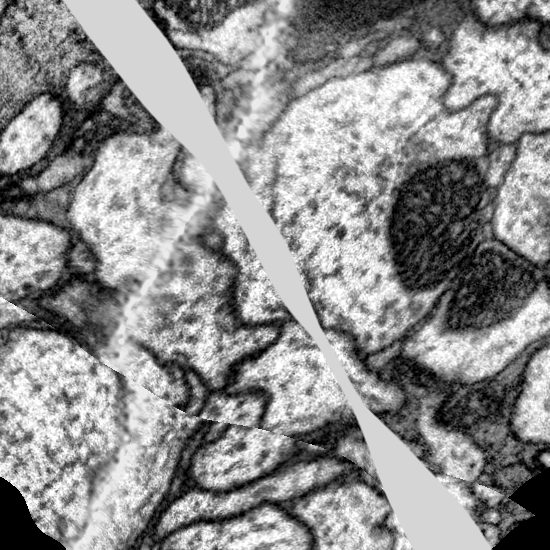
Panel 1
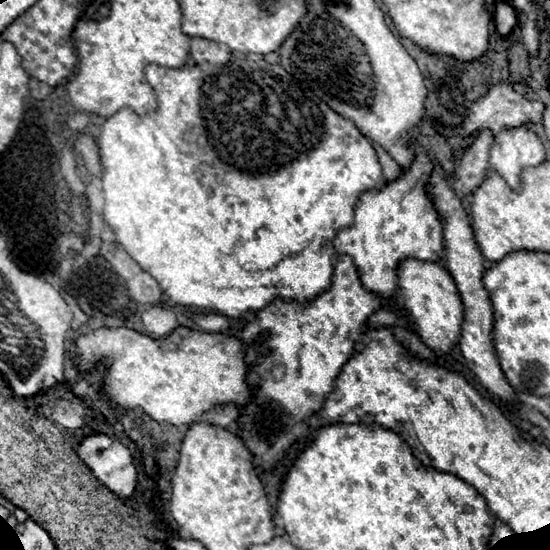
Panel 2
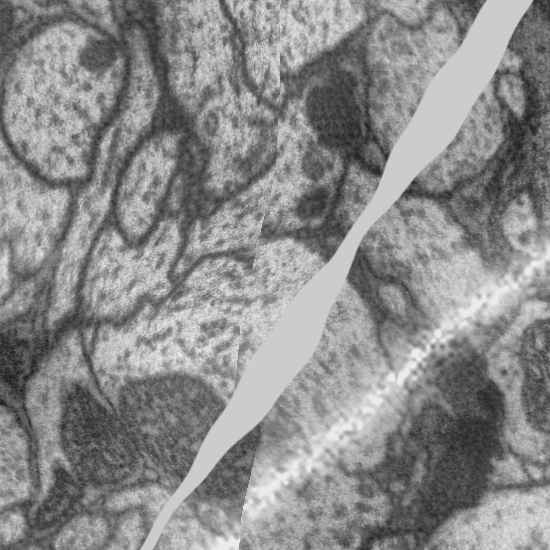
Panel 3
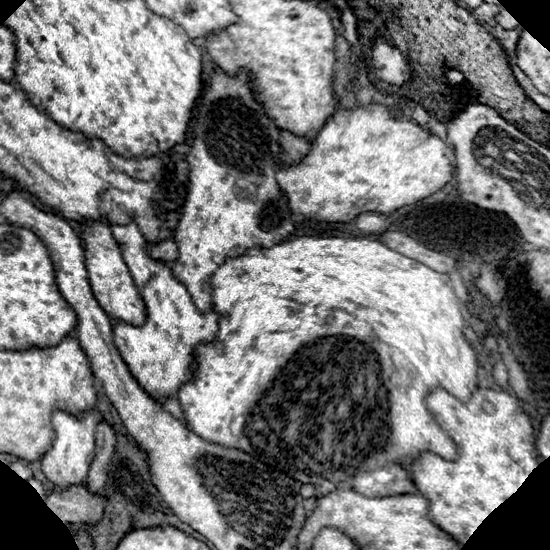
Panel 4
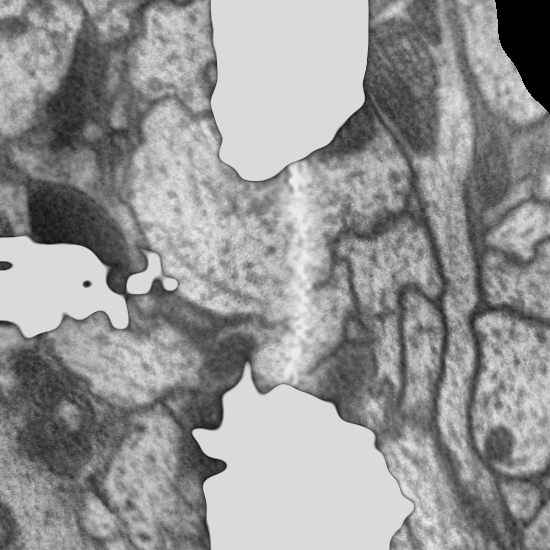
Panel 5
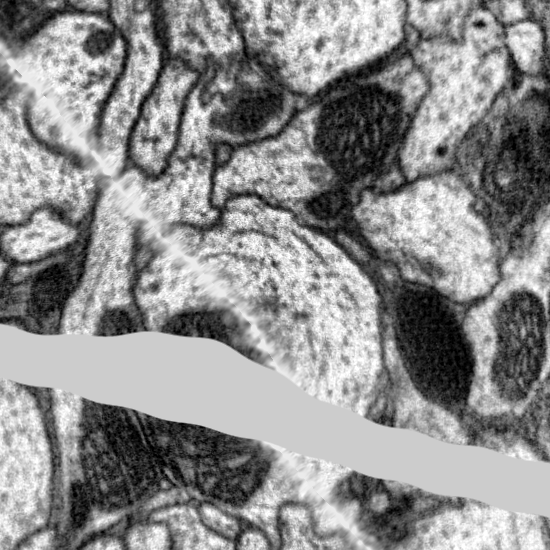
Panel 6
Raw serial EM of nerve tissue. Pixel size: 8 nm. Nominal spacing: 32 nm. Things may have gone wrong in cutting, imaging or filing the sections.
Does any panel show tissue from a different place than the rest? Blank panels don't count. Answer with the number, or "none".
none

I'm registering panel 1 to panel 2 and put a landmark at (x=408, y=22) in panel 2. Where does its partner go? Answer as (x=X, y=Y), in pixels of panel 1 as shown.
(x=540, y=360)

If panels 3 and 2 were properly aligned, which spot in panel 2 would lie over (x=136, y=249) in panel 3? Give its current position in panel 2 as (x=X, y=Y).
(x=399, y=259)

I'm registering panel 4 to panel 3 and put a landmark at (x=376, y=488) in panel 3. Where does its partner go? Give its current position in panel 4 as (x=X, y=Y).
(x=492, y=397)

